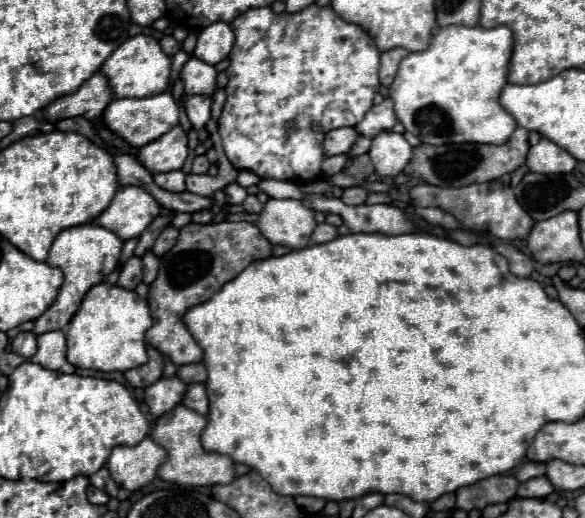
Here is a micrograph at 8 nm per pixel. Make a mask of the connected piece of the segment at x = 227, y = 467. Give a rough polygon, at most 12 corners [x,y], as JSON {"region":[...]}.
{"region":[[176,405],[150,439],[166,449],[158,477],[204,487],[232,483],[234,463],[206,453],[206,417]]}

